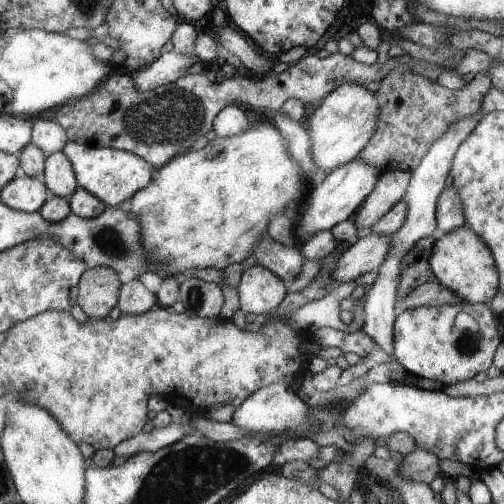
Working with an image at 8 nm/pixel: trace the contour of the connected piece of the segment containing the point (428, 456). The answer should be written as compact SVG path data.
M417 448L411 454L403 457L400 474L412 482L424 482L430 485L441 472L440 458L432 452Z

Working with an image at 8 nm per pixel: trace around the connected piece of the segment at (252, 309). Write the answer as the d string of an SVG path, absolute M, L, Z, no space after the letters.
M256 265L242 272L238 283L239 309L248 315L268 315L277 309L287 295L284 280L264 266Z

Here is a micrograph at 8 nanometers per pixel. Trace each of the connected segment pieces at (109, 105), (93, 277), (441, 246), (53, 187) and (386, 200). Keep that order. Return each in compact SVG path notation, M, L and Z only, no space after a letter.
M316 54L302 57L298 62L290 64L281 74L272 73L270 76L261 79L239 78L234 76L226 78L220 84L210 82L204 72L200 74L189 74L180 78L177 82L169 83L153 90L138 90L134 86L134 78L126 74L116 74L114 72L109 75L110 82L103 81L91 94L70 101L63 106L57 107L50 114L64 130L76 130L76 132L84 132L86 140L90 145L109 147L120 151L136 154L140 158L144 158L151 166L160 169L175 157L186 152L192 144L204 137L208 130L212 131L212 120L216 120L217 115L225 109L228 104L235 104L234 100L242 100L241 104L247 104L254 110L262 111L262 108L278 111L288 100L296 99L304 104L318 104L318 100L324 99L330 92L336 90L344 84L360 84L366 86L370 82L381 82L383 76L388 74L390 70L394 70L396 66L408 66L407 63L400 63L398 58L390 57L384 65L375 63L367 66L356 62L352 56L344 54L330 54L326 59L320 59Z
M89 268L78 284L78 291L77 304L81 310L92 320L102 320L118 302L120 278L112 268Z
M466 225L456 228L437 239L430 250L430 269L437 282L456 294L462 302L486 305L499 294L499 275L492 252L474 230Z
M61 151L46 158L44 164L44 184L55 196L70 198L76 193L76 172L73 164Z
M390 171L381 174L376 189L354 215L354 224L358 226L359 237L363 237L364 230L368 230L376 220L380 220L386 212L404 199L410 180L411 173L407 171Z

